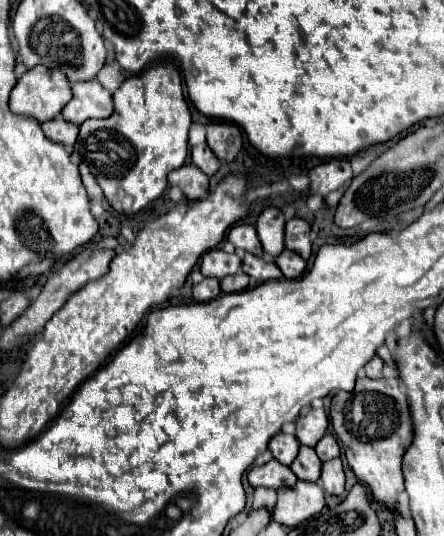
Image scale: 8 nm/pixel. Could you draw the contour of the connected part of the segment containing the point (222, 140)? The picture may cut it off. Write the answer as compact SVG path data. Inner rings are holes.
M211 122L207 124L207 144L219 160L231 162L243 144L241 130L231 122Z

